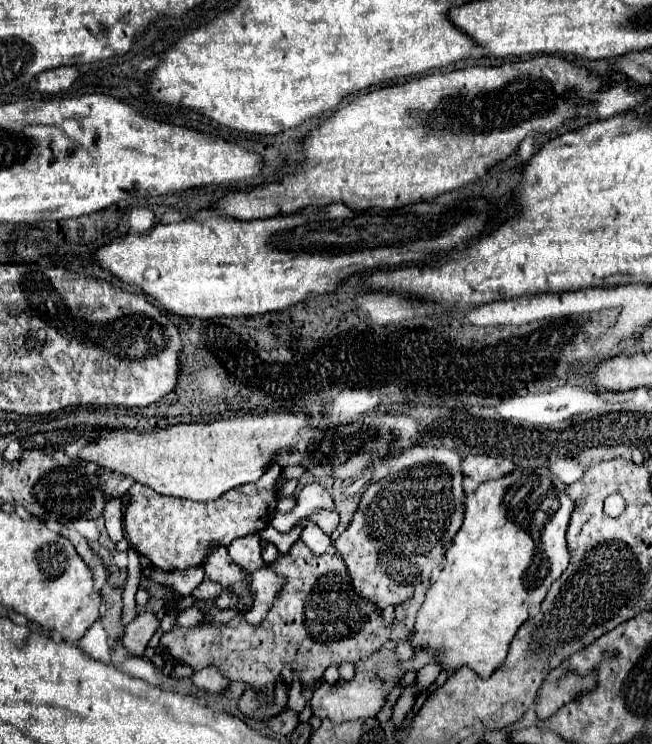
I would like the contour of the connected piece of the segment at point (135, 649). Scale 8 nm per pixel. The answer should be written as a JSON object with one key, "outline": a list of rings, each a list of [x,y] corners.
{"outline":[[[143,611],[141,615],[137,615],[127,627],[125,633],[121,637],[123,647],[131,653],[131,655],[143,655],[143,651],[147,649],[147,643],[151,639],[151,635],[157,631],[157,619],[151,611]]]}

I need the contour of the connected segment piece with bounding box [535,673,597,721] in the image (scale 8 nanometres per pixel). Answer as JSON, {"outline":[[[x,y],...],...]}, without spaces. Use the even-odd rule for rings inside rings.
{"outline":[[[563,673],[559,679],[547,679],[539,689],[539,701],[535,705],[537,719],[547,721],[565,703],[573,701],[573,697],[581,695],[583,691],[595,689],[595,685],[595,675],[581,677],[577,673]]]}

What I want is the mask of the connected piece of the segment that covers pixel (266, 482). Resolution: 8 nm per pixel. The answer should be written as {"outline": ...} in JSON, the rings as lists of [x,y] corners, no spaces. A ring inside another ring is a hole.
{"outline":[[[281,465],[267,467],[267,473],[257,483],[247,483],[227,491],[215,501],[189,501],[157,495],[153,489],[133,483],[129,487],[129,505],[125,509],[125,533],[131,547],[145,555],[155,567],[167,569],[189,569],[199,567],[211,549],[229,545],[235,537],[259,533],[271,523],[277,507],[277,479]]]}

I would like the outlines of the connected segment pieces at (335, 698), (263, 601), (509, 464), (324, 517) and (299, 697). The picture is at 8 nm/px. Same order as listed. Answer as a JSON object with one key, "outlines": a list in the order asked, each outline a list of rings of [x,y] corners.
{"outlines":[[[[357,673],[351,681],[339,681],[337,685],[321,683],[321,687],[313,693],[309,705],[313,715],[317,715],[319,719],[329,719],[333,723],[343,723],[351,719],[369,719],[369,717],[375,717],[385,705],[383,681],[373,675]]],[[[263,565],[263,569],[257,569],[251,575],[249,589],[255,595],[255,603],[253,609],[245,613],[247,623],[259,625],[263,617],[267,617],[271,603],[275,601],[275,597],[279,597],[279,589],[283,589],[281,585],[283,585],[283,577],[277,577],[269,565]]],[[[469,455],[467,459],[463,459],[461,467],[473,481],[483,483],[483,481],[499,479],[499,477],[505,477],[507,473],[513,473],[515,463],[505,457],[495,459],[487,455]]],[[[320,510],[317,513],[313,513],[309,517],[313,523],[317,523],[323,531],[329,531],[327,535],[333,535],[333,531],[337,529],[339,525],[339,513],[337,511]]],[[[293,679],[293,687],[291,687],[291,691],[289,691],[287,709],[301,713],[303,707],[305,707],[305,703],[307,703],[307,699],[303,697],[303,685],[301,685],[297,679]]]]}

